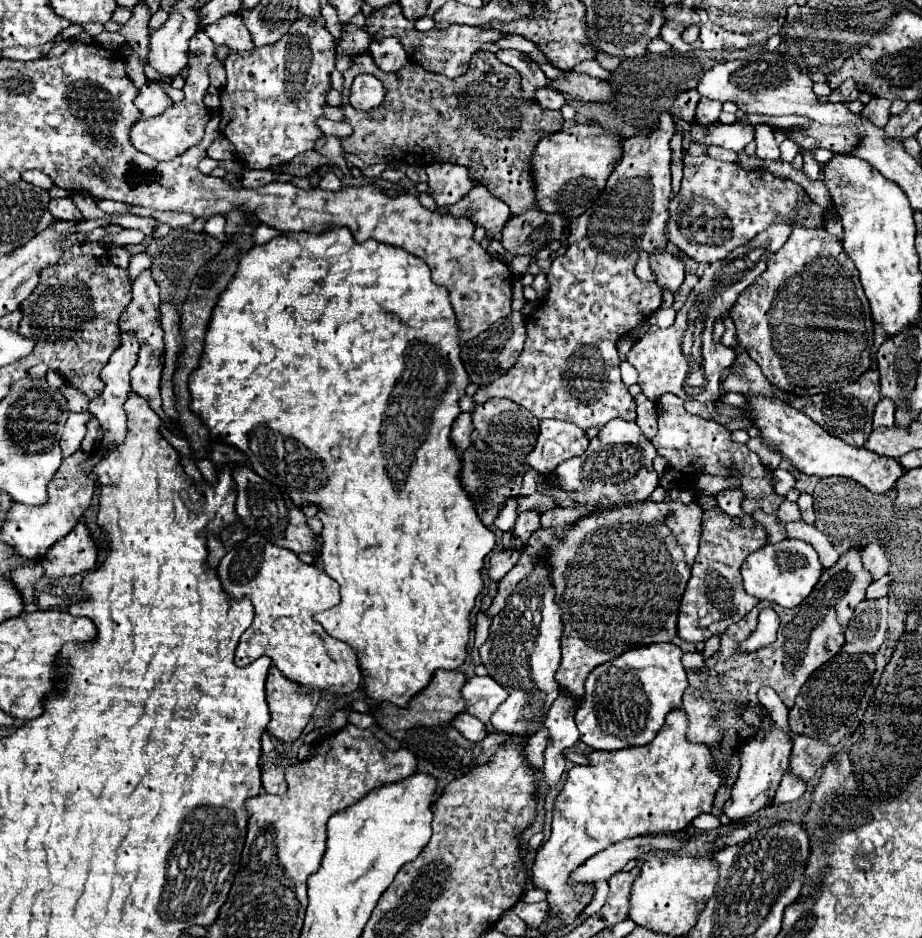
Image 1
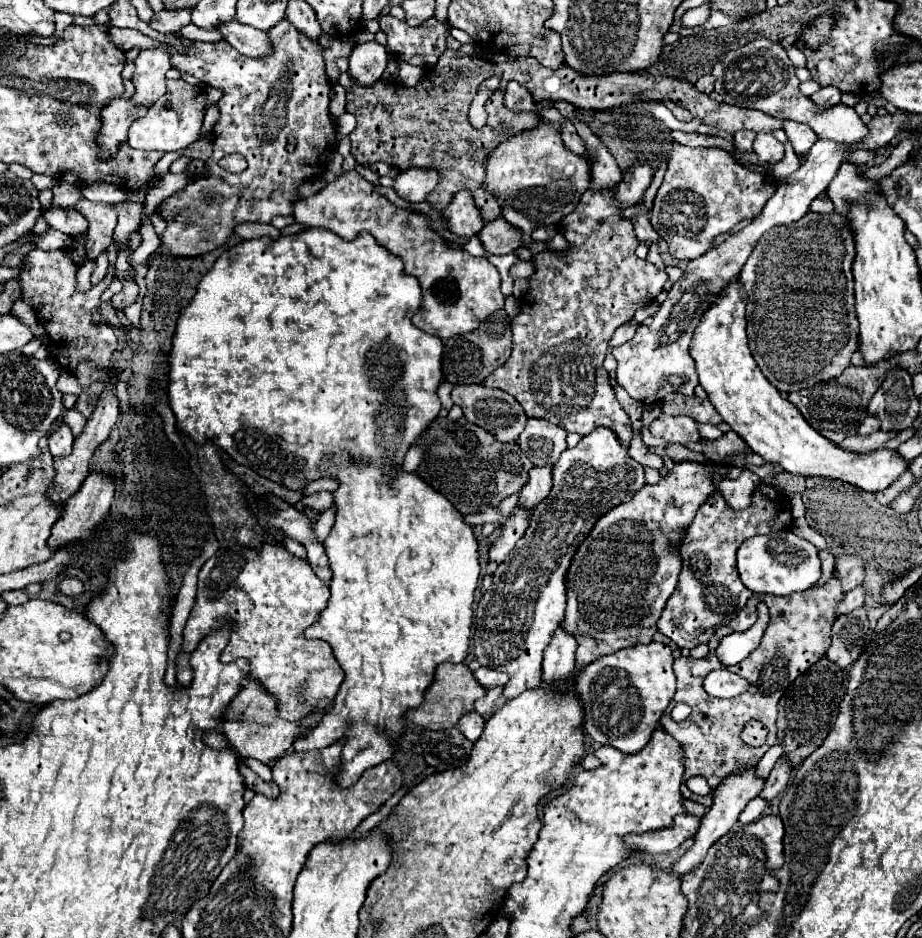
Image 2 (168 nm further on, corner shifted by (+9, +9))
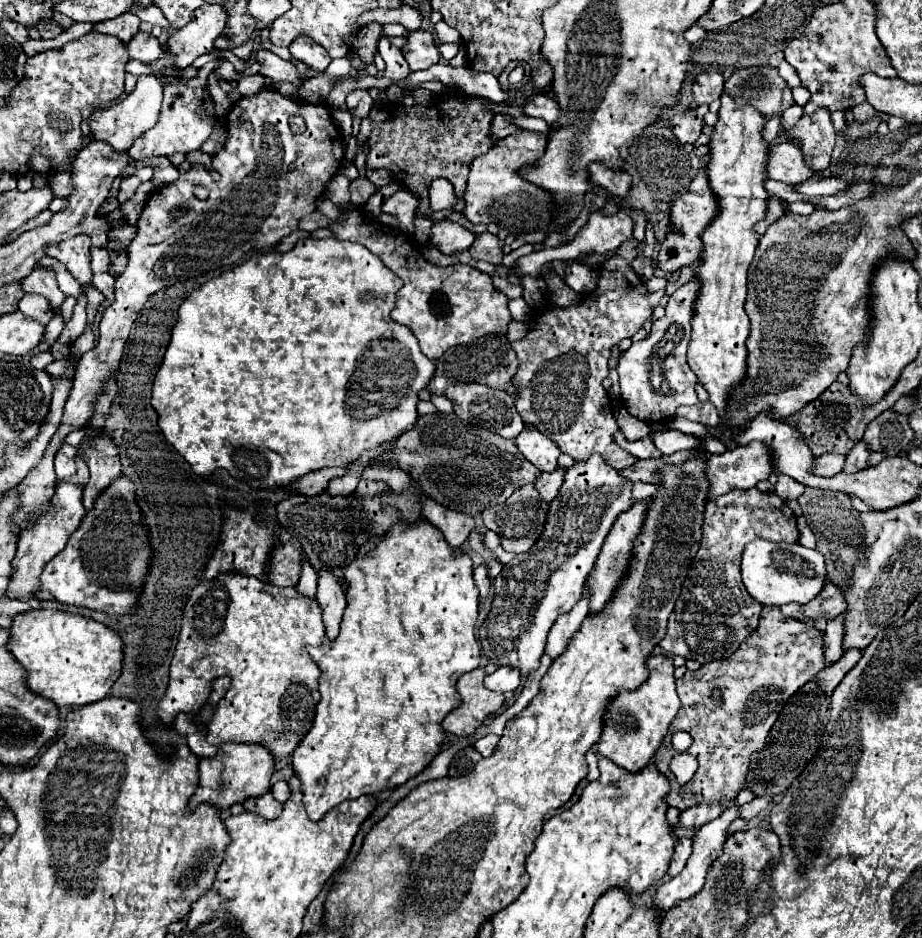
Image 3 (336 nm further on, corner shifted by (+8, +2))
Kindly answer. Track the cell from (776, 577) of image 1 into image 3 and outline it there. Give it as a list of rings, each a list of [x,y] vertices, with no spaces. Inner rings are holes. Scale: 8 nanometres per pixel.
[[[765,539],[751,541],[743,551],[741,561],[743,585],[761,605],[785,605],[791,601],[809,603],[825,585],[825,563],[817,549],[807,549],[801,543],[773,543]]]

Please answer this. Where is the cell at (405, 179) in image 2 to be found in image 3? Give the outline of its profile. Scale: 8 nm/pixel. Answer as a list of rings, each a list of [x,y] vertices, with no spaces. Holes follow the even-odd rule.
[[[399,189],[395,195],[391,195],[383,203],[383,211],[389,213],[389,215],[395,215],[401,221],[401,229],[411,235],[417,203],[419,203],[417,197],[409,189]]]

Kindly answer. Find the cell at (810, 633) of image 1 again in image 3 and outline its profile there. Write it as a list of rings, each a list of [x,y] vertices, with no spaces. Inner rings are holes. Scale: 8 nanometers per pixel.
[[[763,607],[759,627],[731,657],[711,661],[677,679],[681,709],[669,731],[691,733],[693,745],[685,753],[697,759],[699,769],[687,785],[679,785],[669,769],[669,763],[677,751],[671,745],[671,737],[663,739],[653,761],[657,769],[671,779],[671,791],[667,795],[667,803],[671,807],[685,811],[697,803],[735,801],[737,793],[745,787],[751,753],[761,751],[761,747],[767,745],[769,731],[783,709],[783,703],[787,703],[799,687],[811,681],[825,667],[823,649],[821,631],[815,627],[797,627],[797,621],[785,617],[779,607]],[[713,687],[721,689],[721,703],[713,703],[709,699]],[[687,797],[693,797],[697,803],[687,803]]]

